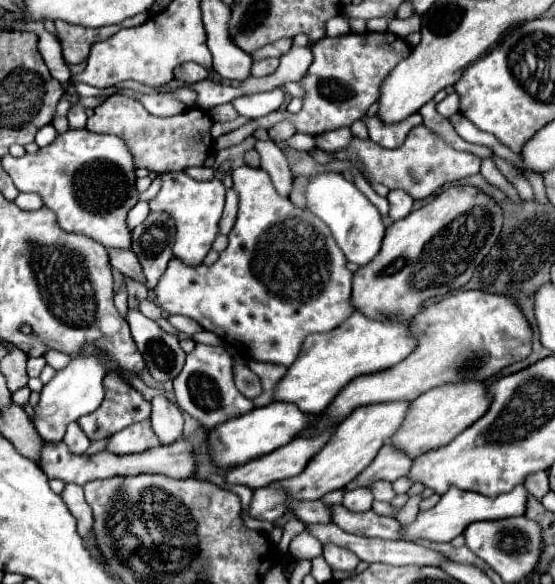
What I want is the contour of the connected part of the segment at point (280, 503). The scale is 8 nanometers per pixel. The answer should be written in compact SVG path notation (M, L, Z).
M392 401L392 403L378 403L354 409L352 415L346 417L334 429L334 437L330 437L326 447L322 447L310 459L310 465L306 465L306 469L298 477L290 477L286 481L274 481L266 487L256 489L248 507L248 515L258 521L274 523L290 509L290 501L314 501L322 499L330 491L344 489L364 467L370 465L380 447L394 435L394 431L400 427L406 415L408 405L410 403L404 401Z

